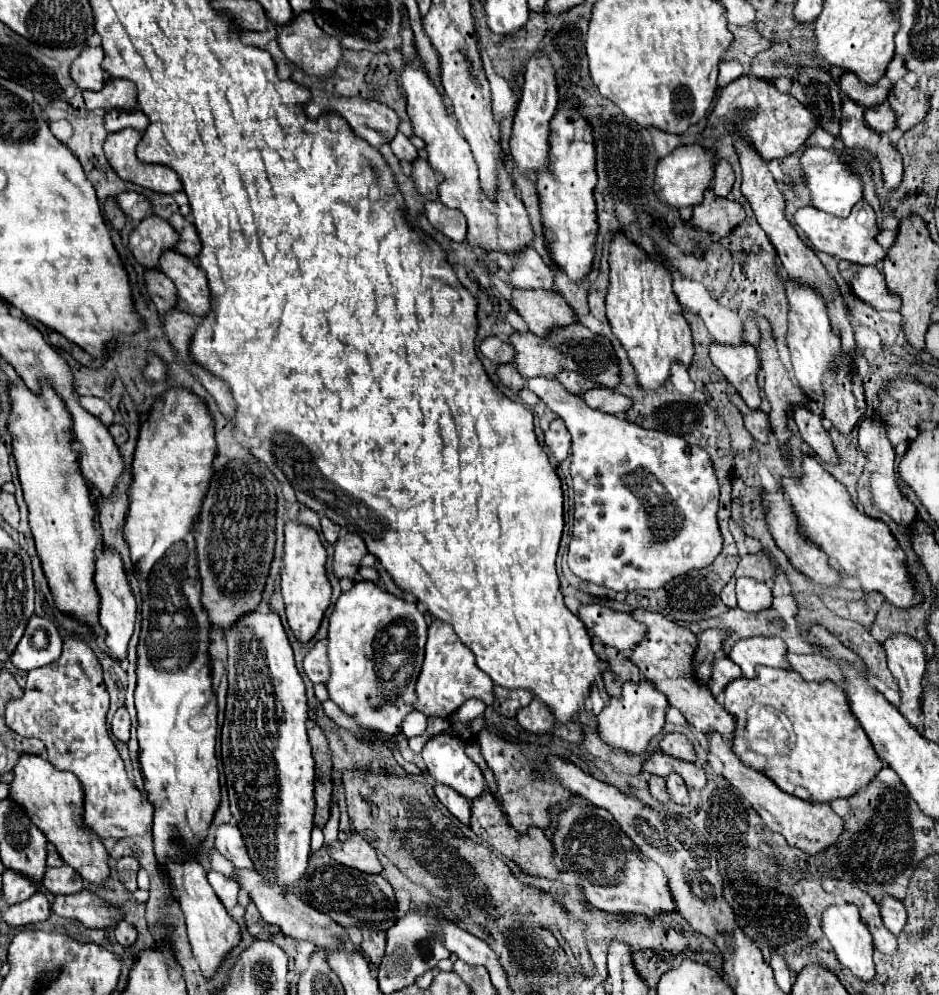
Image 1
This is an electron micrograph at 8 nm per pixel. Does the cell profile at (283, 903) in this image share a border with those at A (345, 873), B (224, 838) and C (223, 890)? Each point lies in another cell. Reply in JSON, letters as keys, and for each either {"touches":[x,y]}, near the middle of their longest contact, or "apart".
{"A":{"touches":[319,910]},"B":{"touches":[243,868]},"C":{"touches":[236,882]}}

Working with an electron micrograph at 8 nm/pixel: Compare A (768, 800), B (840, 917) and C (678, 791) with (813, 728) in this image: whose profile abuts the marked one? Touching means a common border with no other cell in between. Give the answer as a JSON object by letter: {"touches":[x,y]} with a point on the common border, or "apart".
{"A":{"touches":[771,779]},"B":"apart","C":"apart"}

